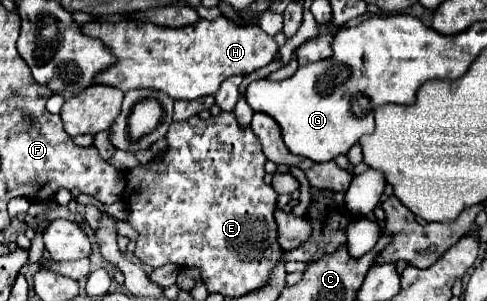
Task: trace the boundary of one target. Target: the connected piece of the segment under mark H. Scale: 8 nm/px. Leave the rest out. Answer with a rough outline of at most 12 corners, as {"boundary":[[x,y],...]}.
{"boundary":[[88,21],[116,63],[94,83],[214,95],[278,53],[258,25]]}

